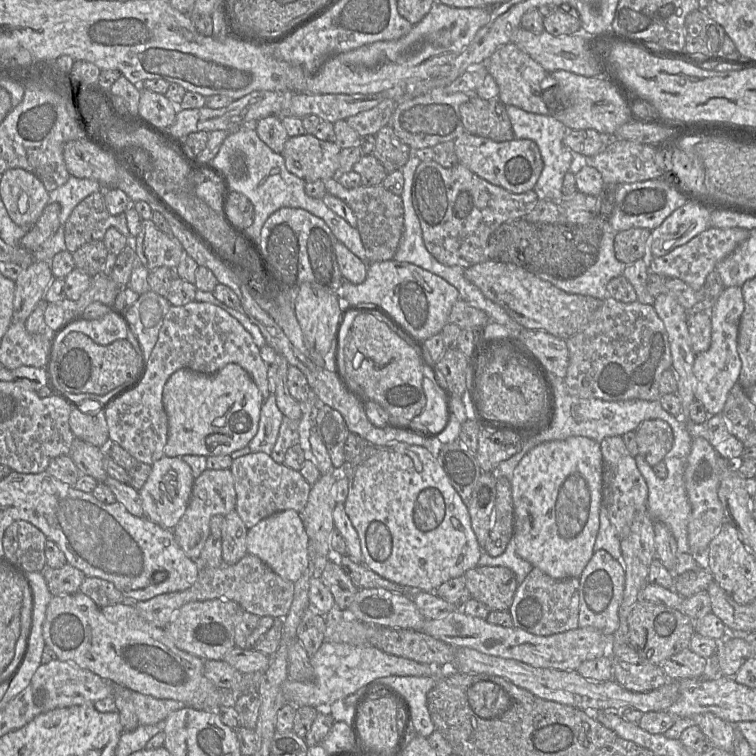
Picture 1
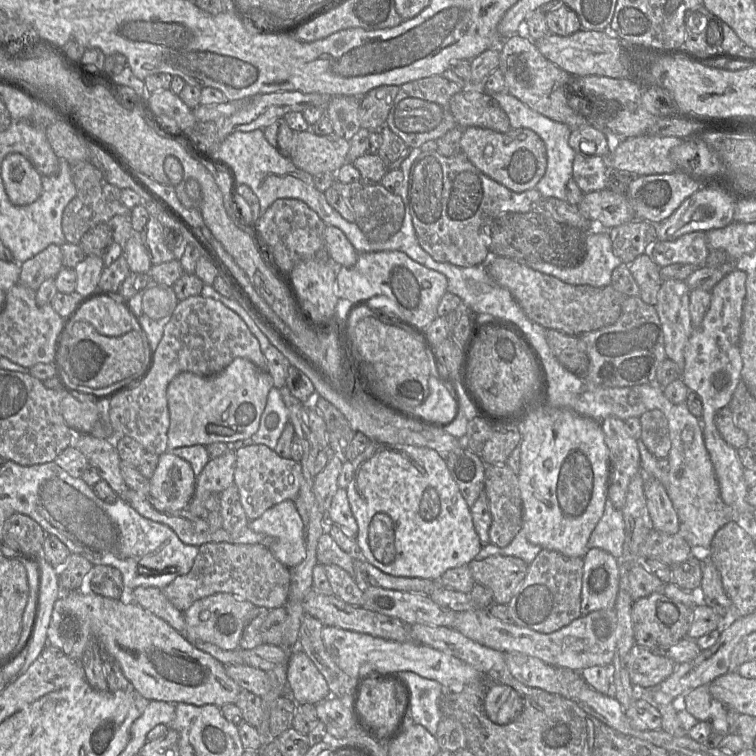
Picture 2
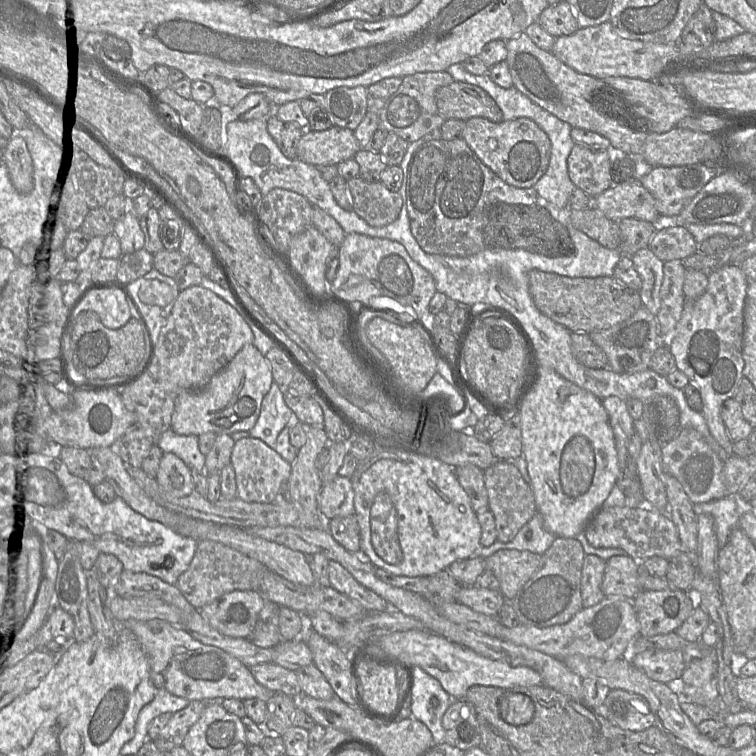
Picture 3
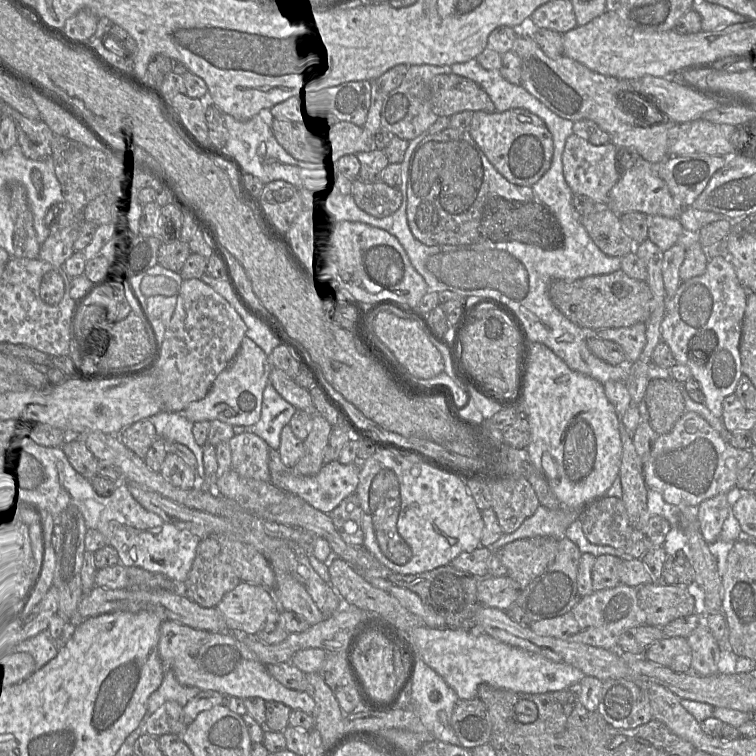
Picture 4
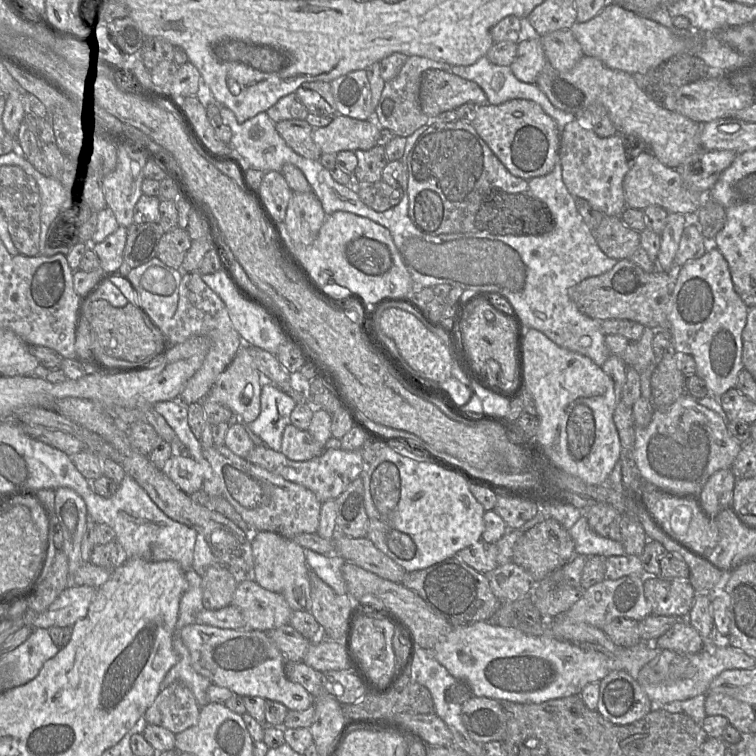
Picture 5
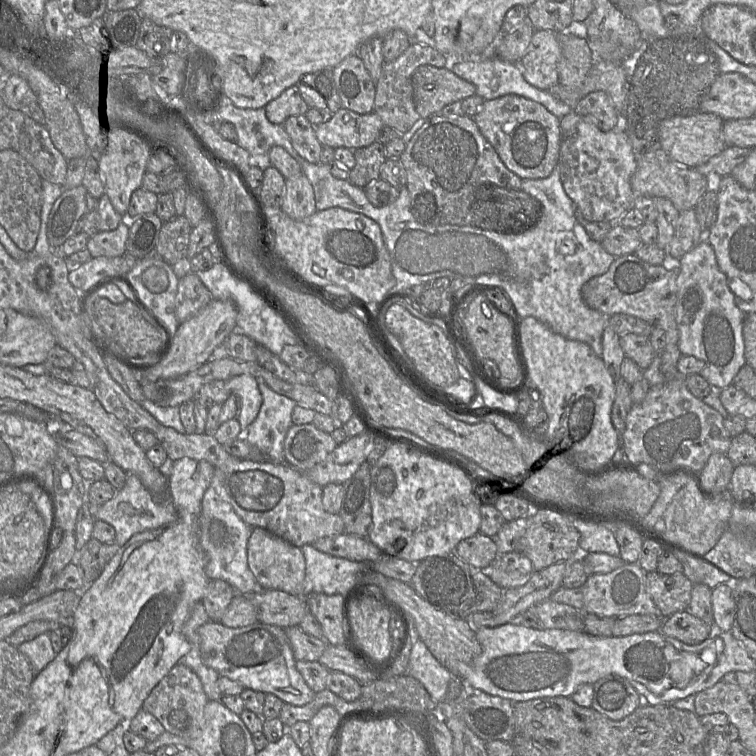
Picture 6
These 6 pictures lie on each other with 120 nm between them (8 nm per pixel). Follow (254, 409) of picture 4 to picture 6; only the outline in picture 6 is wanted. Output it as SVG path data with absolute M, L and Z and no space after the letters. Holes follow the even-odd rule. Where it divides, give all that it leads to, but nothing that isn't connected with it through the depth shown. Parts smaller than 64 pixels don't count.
M242 374L226 382L231 393L240 399L241 411L239 414L237 411L235 418L240 423L241 431L246 430L256 419L263 401L257 380L252 375Z

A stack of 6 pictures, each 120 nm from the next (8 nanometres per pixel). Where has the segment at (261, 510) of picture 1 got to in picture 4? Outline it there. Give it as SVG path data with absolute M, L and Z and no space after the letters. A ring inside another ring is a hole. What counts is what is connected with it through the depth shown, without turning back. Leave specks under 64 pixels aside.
M250 432L235 434L229 440L232 469L243 478L270 482L268 444Z

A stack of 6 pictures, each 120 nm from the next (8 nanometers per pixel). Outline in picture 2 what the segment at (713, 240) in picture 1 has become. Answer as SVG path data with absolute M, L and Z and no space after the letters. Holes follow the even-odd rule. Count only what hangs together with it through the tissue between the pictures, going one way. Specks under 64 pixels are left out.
M705 232L687 233L675 241L655 241L650 247L650 257L663 268L671 264L690 264L698 268L706 265L710 249Z

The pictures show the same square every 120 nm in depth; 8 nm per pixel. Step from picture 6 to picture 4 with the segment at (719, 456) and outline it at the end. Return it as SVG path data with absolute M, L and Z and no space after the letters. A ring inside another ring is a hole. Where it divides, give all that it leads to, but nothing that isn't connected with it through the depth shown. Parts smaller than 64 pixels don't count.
M718 494L697 506L698 528L707 544L712 545L719 540L723 522L730 512L731 506L726 494Z

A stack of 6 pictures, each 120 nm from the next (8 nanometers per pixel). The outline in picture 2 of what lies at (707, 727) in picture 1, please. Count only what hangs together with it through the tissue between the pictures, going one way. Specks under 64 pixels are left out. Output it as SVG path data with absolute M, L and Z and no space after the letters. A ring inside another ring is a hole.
M708 685L688 691L684 699L686 710L699 722L711 724L713 732L729 734L727 708L711 695Z

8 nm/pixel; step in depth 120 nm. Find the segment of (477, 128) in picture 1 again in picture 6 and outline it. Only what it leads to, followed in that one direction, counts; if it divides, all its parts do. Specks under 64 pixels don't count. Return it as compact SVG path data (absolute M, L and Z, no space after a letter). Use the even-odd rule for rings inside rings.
M419 66L412 75L415 109L424 119L441 115L443 108L476 94L476 87L447 68Z

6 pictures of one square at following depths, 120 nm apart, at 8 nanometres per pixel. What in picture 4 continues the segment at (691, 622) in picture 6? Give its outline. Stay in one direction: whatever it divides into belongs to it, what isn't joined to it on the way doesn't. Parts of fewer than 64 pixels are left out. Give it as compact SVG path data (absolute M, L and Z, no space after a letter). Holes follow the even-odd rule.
M664 637L651 644L643 656L674 672L690 672L692 651L686 637Z

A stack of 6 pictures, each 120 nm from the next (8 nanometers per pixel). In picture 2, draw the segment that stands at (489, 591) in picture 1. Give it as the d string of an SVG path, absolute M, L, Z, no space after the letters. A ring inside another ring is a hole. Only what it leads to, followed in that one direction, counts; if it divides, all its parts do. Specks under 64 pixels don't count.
M493 555L468 564L477 584L489 588L496 604L508 604L516 589L524 580L528 564L513 556Z

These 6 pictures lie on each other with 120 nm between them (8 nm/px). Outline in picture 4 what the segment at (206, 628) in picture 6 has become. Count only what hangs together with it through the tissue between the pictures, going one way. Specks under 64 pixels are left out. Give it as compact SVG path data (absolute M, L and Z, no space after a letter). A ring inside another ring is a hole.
M172 620L160 626L158 653L165 670L172 670L183 686L197 687L201 691L214 690L226 697L242 699L260 697L265 701L281 702L292 710L313 714L315 701L306 691L292 690L267 671L267 666L240 641L228 632L194 629Z

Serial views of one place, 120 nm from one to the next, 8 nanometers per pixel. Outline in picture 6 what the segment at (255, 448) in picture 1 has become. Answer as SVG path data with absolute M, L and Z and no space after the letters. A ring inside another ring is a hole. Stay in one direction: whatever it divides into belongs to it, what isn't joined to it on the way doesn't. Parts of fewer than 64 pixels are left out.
M262 378L256 380L263 401L256 419L248 427L246 440L269 461L287 464L284 439L293 425L291 416L297 403L273 391Z

